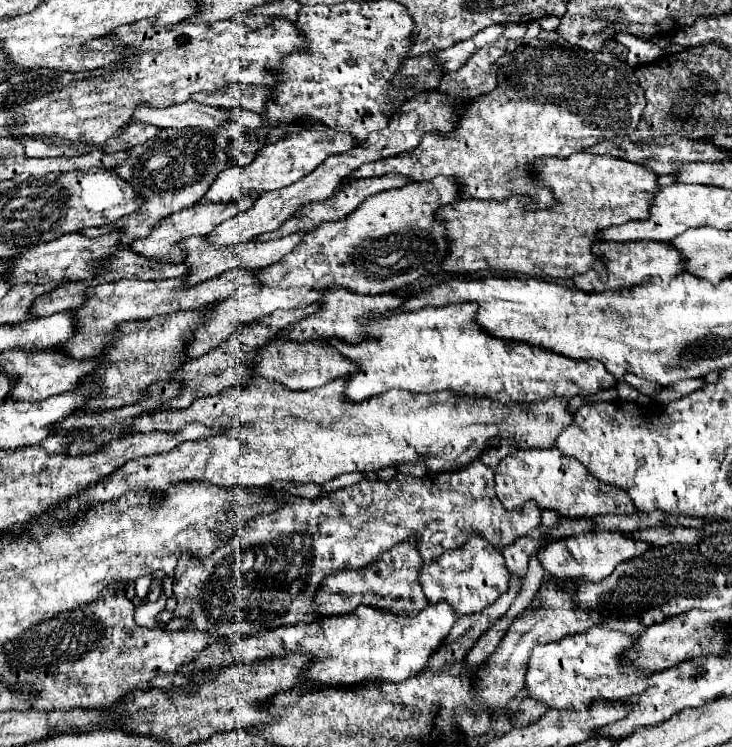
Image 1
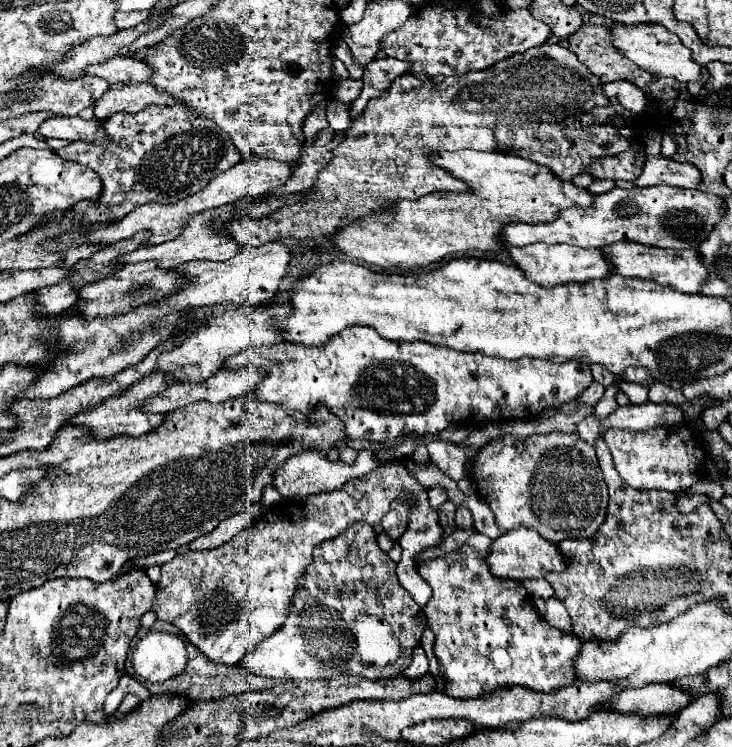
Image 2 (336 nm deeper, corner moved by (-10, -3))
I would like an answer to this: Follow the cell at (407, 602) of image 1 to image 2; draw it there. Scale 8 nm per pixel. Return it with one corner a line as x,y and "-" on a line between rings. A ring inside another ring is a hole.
356,522
340,538
316,546
314,562
308,566
308,574
304,574
304,590
300,590
296,604
292,604
292,614
280,630
248,652
240,666
258,676
288,680
334,678
336,674
356,674
368,680
394,678
412,660
412,650
420,644
424,628
422,608
398,582
396,562
378,548
372,526

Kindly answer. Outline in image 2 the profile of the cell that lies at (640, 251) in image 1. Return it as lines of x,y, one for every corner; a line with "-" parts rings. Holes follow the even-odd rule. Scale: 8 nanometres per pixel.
528,244
528,246
512,246
510,258
532,282
540,286
556,286
568,282
588,282
594,278
606,278
612,270
612,262
602,248
578,248
570,244

